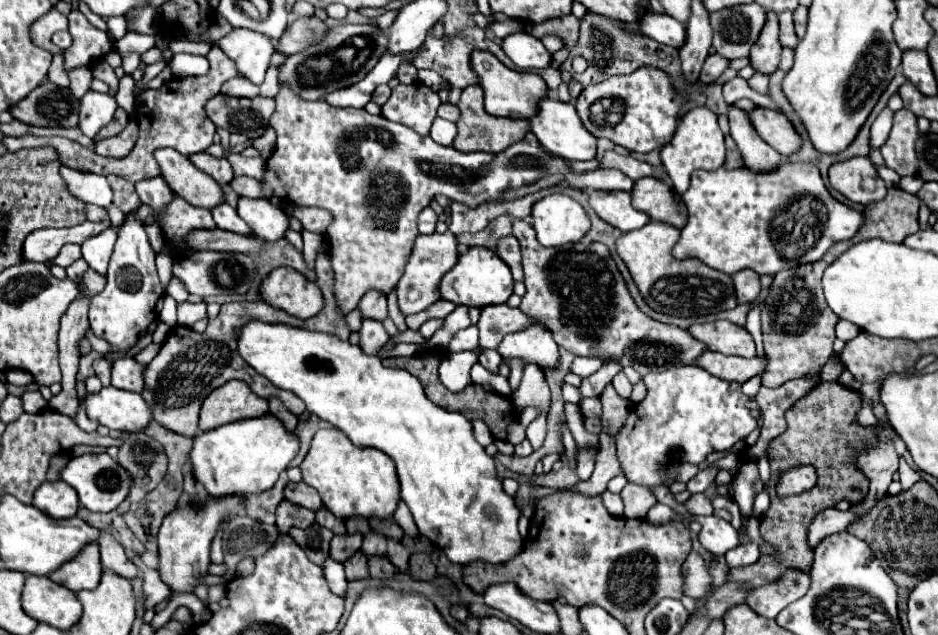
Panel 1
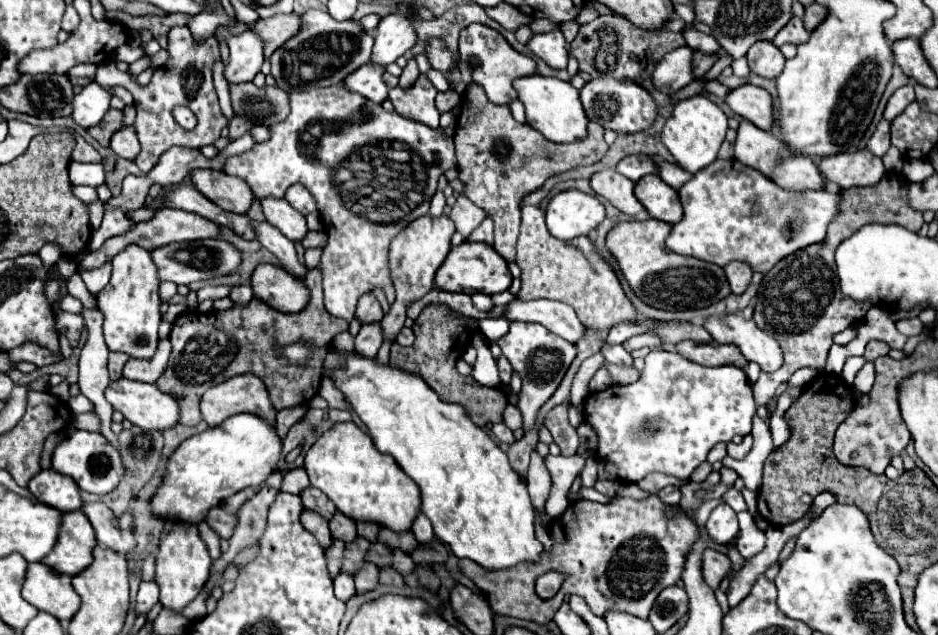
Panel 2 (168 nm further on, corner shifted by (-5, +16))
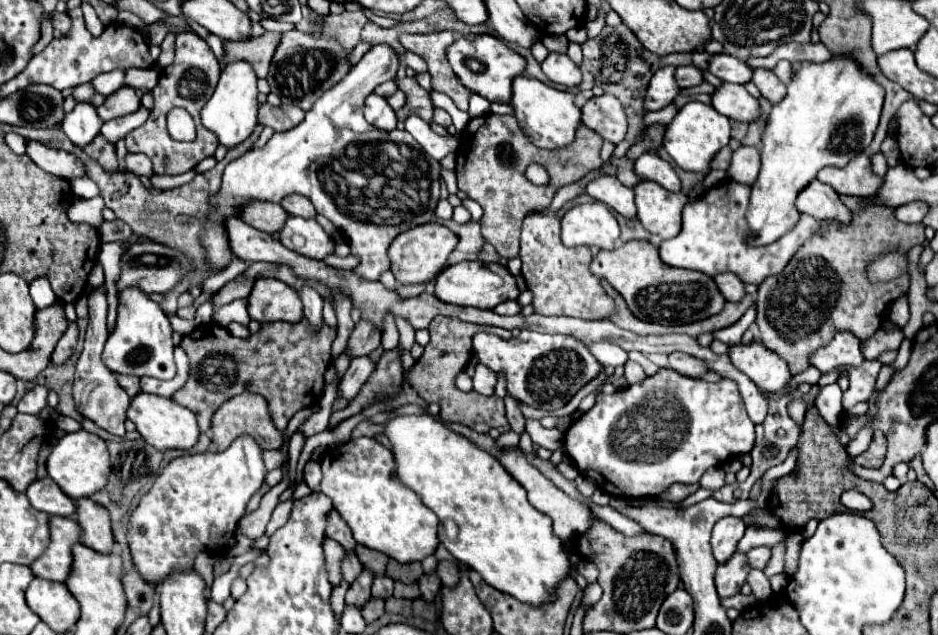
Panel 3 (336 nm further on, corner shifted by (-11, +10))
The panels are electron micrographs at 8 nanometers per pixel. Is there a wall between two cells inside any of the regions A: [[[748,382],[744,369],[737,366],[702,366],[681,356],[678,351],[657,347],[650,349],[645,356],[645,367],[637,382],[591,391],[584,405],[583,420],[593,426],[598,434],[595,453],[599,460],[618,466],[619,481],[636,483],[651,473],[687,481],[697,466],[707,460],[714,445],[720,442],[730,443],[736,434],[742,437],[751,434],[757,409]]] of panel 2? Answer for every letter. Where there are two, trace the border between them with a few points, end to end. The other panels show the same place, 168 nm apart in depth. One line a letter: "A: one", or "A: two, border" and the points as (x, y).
A: one

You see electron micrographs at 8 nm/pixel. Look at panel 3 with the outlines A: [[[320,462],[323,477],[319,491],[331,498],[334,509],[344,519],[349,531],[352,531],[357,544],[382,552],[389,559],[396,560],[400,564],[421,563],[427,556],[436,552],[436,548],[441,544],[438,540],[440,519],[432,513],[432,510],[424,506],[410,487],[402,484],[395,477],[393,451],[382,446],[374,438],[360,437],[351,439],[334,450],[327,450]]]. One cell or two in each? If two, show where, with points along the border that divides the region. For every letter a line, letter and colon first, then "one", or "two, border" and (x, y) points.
A: one

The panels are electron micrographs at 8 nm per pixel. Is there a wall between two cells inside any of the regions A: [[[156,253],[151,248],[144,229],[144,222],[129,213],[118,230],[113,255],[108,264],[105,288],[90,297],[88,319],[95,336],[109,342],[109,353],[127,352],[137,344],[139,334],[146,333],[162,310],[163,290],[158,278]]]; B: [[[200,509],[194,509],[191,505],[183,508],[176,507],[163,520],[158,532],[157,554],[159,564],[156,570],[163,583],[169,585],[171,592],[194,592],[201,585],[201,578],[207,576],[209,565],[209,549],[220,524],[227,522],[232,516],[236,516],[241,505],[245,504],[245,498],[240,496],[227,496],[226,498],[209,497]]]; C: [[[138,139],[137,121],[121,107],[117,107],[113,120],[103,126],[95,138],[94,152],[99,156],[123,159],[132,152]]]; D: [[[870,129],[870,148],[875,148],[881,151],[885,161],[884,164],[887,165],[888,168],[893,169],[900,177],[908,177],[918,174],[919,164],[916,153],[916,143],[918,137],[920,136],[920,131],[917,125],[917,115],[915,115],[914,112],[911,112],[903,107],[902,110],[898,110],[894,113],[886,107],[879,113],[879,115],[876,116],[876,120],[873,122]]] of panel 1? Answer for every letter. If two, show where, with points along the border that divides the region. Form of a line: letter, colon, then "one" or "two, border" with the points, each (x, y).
A: one
B: one
C: two, border (131, 118), (116, 135), (106, 137), (95, 143)
D: two, border (894, 113), (889, 133), (880, 149)

